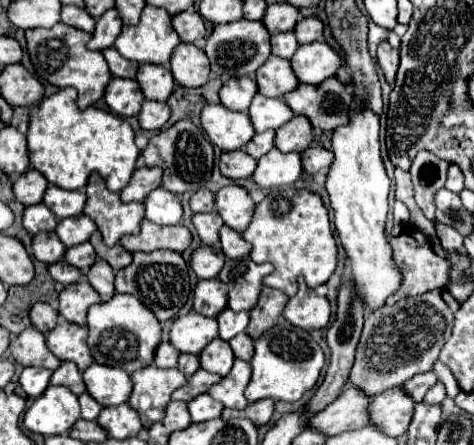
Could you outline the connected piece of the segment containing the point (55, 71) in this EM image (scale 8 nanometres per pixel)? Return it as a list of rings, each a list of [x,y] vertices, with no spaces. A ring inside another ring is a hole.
[[[58,22],[52,28],[26,30],[28,54],[30,54],[30,60],[34,64],[36,74],[42,80],[46,80],[46,82],[50,82],[58,88],[66,88],[66,86],[76,88],[80,110],[86,110],[88,106],[98,102],[104,94],[104,88],[106,88],[108,80],[112,78],[102,52],[92,52],[92,50],[86,48],[90,38],[92,38],[92,34],[88,34],[84,30],[78,30],[78,28],[72,28],[64,22]]]

